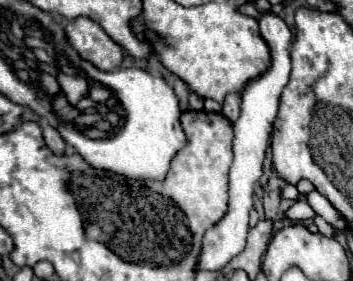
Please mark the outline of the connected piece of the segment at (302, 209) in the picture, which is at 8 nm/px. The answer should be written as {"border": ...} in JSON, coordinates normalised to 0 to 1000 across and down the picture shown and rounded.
{"border":[[[847,705],[824,740],[819,740],[819,776],[830,783],[887,783],[892,776],[892,747],[875,733],[875,719],[864,705]]]}

